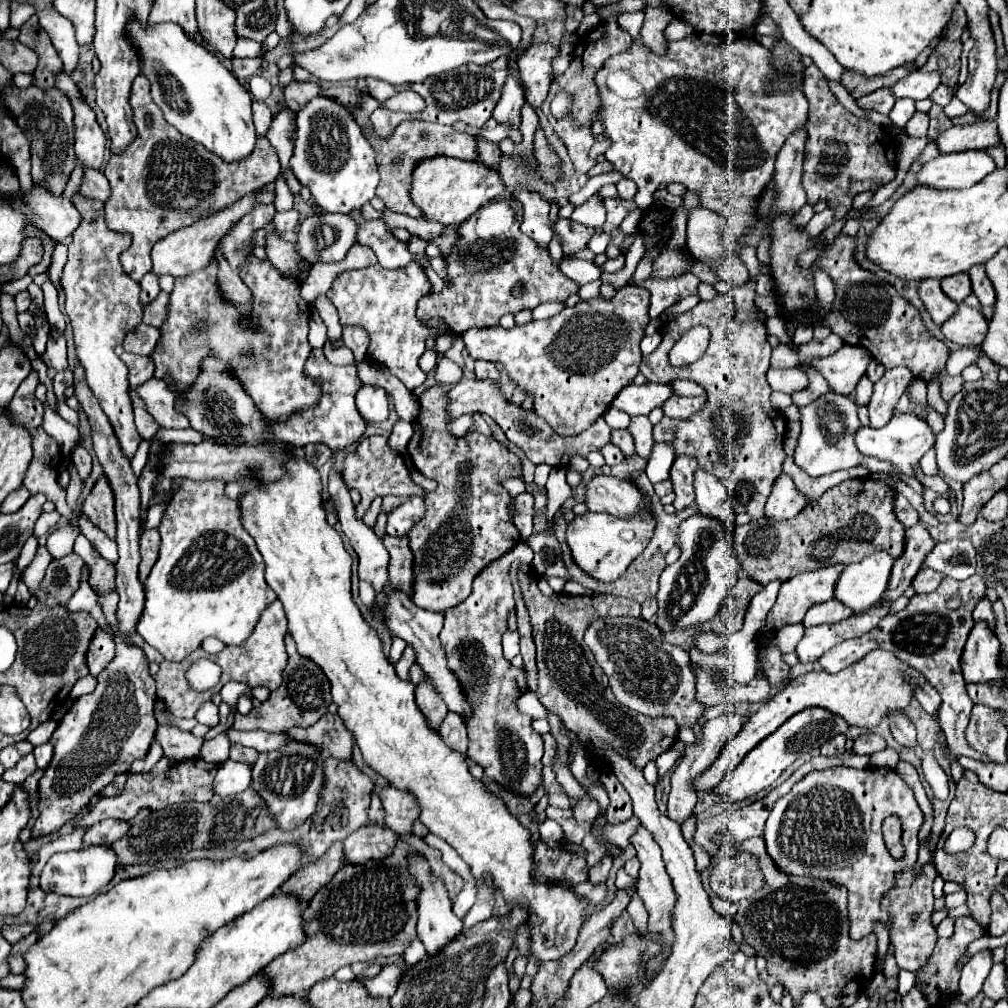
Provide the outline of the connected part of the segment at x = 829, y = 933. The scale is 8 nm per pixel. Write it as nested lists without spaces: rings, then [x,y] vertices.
[[[765,852],[759,870],[763,874],[763,894],[729,904],[725,916],[741,926],[745,942],[767,960],[767,972],[779,978],[795,1004],[807,990],[837,998],[861,992],[875,970],[877,938],[875,934],[861,940],[849,938],[847,890],[831,882],[785,876],[771,866]]]

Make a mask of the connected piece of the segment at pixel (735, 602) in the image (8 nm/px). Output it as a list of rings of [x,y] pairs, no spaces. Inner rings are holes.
[[[745,574],[739,578],[737,586],[733,590],[729,590],[727,598],[723,600],[721,608],[719,608],[719,614],[715,616],[715,620],[703,624],[701,628],[703,630],[709,630],[709,632],[715,632],[719,636],[723,634],[731,634],[735,630],[741,630],[743,626],[743,612],[745,608],[749,606],[751,598],[761,590],[761,584],[753,582],[751,578],[745,578]]]

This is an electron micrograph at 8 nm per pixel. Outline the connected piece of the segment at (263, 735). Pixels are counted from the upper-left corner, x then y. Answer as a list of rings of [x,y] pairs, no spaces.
[[[229,730],[231,742],[239,742],[243,746],[255,748],[257,752],[265,750],[277,750],[279,746],[287,746],[287,742],[293,742],[289,734],[273,734],[273,732],[237,732]]]

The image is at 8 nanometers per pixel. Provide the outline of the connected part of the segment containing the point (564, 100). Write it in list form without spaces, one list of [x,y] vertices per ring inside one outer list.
[[[557,94],[551,102],[551,110],[555,114],[555,118],[563,118],[569,110],[571,110],[571,96],[569,94]]]

